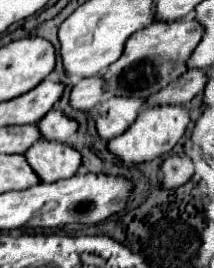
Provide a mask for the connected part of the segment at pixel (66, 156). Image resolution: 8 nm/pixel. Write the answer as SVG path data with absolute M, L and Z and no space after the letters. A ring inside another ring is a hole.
M36 141L24 157L28 159L28 165L36 175L40 175L42 183L54 183L60 179L68 179L76 175L82 157L76 149L72 149L66 143L56 141Z

